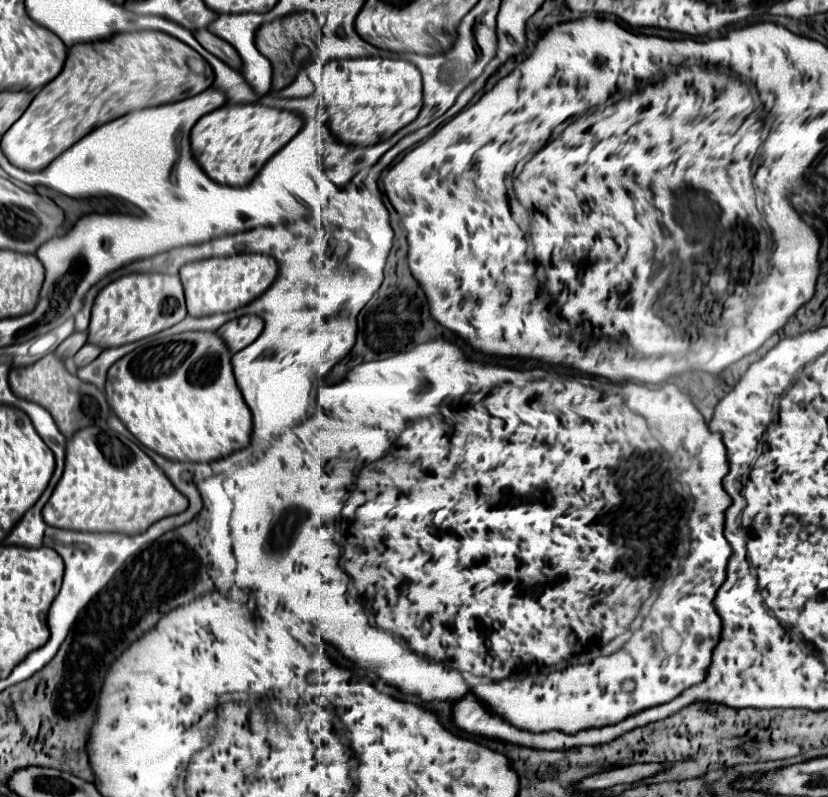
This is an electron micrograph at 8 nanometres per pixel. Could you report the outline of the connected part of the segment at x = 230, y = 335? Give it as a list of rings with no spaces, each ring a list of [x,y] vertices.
[[[240,316],[240,318],[230,320],[224,326],[220,326],[218,334],[224,338],[230,352],[236,354],[242,348],[246,348],[248,344],[252,344],[262,334],[262,328],[264,328],[262,318],[258,318],[258,316]]]

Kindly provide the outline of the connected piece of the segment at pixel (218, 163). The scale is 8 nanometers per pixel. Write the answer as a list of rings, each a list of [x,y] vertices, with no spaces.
[[[224,104],[202,116],[190,134],[192,154],[202,170],[218,184],[246,186],[284,144],[302,128],[302,118],[288,110],[276,110],[262,104]]]

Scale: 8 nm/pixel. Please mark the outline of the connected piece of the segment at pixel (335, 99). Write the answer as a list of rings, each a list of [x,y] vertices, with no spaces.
[[[392,58],[334,60],[322,68],[324,106],[332,134],[350,146],[372,146],[408,126],[422,110],[422,74],[414,64]]]

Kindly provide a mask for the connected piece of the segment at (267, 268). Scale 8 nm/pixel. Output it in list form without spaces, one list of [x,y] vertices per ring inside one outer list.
[[[236,254],[226,258],[208,258],[190,262],[180,268],[180,280],[184,286],[186,308],[190,316],[212,316],[220,312],[232,312],[256,300],[264,294],[278,274],[278,264],[266,254]]]

